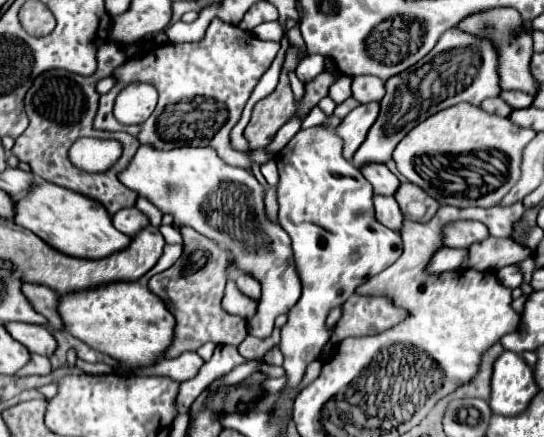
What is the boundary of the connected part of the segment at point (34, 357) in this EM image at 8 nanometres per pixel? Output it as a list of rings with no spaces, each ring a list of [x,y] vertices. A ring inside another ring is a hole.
[[[30,354],[30,360],[28,364],[18,370],[16,376],[30,376],[30,374],[50,374],[52,372],[52,366],[48,362],[46,356],[40,356],[40,354]]]

